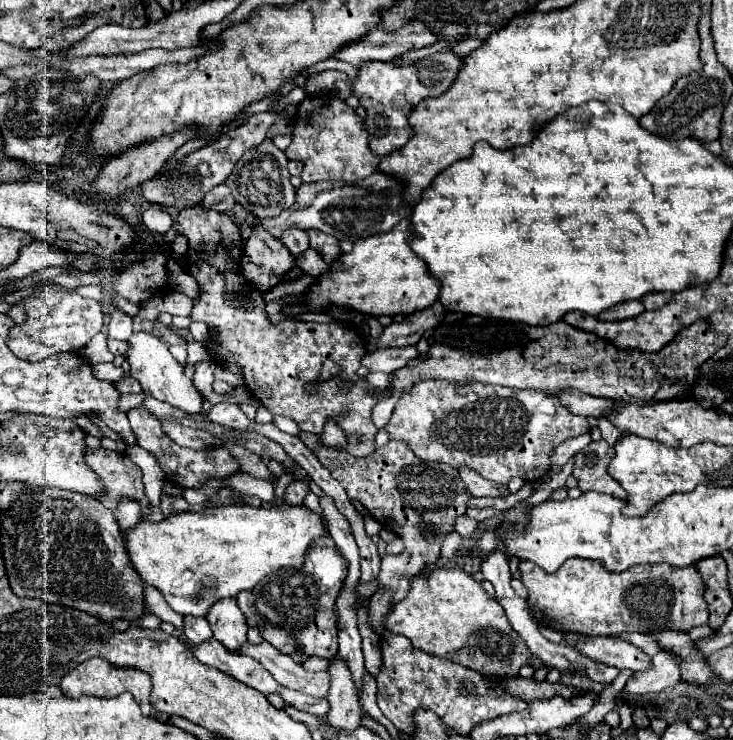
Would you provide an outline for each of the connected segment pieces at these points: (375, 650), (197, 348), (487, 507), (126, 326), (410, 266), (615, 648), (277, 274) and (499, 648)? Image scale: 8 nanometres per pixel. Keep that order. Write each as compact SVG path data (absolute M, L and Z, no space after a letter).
M361 609L361 615L357 615L359 619L359 633L363 637L363 655L365 655L365 669L369 671L369 675L377 677L379 667L381 667L381 649L379 649L379 635L373 633L367 625L365 625L365 613L367 609Z
M190 342L187 346L187 364L194 365L197 361L207 359L208 352L201 342Z
M525 482L523 487L515 494L506 497L490 498L490 497L471 497L467 501L467 515L475 521L483 521L493 517L495 512L507 511L515 506L519 501L528 498L535 491L534 486Z
M115 311L115 313L111 315L107 333L109 333L109 337L113 337L113 339L129 341L129 337L131 337L131 333L133 333L133 321L131 321L131 317L125 315L123 311Z
M405 217L389 233L377 233L373 237L355 243L353 251L341 255L329 273L319 277L319 283L311 287L307 297L307 311L323 313L329 305L349 307L365 315L411 315L415 309L425 309L439 299L441 283L431 275L425 261L409 247L411 221Z
M589 637L587 641L579 643L577 649L583 651L589 659L613 665L617 669L647 671L651 667L651 657L647 653L619 637Z
M259 225L251 229L241 261L241 275L249 281L251 287L259 291L269 291L275 287L295 265L295 257L289 253L283 241Z
M439 567L439 569L429 571L427 575L415 577L411 581L409 595L393 607L393 613L389 613L389 631L405 635L413 643L413 647L417 647L429 655L437 655L437 657L461 663L465 667L477 669L479 673L501 677L501 679L517 677L519 669L525 665L529 665L533 669L549 667L549 665L541 663L541 659L535 657L529 651L529 647L525 645L525 641L521 641L521 637L513 631L501 605L481 587L479 581L475 581L471 575L467 575L459 567Z

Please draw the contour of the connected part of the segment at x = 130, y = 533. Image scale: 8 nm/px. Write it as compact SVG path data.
M221 505L203 511L183 511L169 515L161 521L139 521L131 529L123 531L125 549L131 567L137 571L143 583L163 593L169 607L181 615L205 617L209 605L221 597L237 597L239 591L249 591L265 575L279 571L281 567L301 567L303 557L317 537L325 537L327 529L323 519L307 507L275 505L271 509L251 505Z

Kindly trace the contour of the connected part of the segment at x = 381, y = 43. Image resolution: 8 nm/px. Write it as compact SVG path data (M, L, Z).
M409 23L395 33L385 33L379 27L375 27L369 31L369 35L361 37L361 41L347 43L341 51L335 51L333 59L345 61L359 69L365 61L389 61L391 57L397 57L411 49L427 47L437 39L439 37L425 23Z

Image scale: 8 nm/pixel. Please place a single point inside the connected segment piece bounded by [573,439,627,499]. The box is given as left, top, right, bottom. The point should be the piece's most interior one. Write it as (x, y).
(591, 463)

